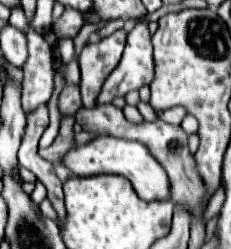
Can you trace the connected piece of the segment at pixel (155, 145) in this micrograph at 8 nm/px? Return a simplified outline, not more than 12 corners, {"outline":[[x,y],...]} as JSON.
{"outline":[[75,116],[83,130],[145,144],[169,174],[171,200],[197,208],[205,196],[181,126]]}

